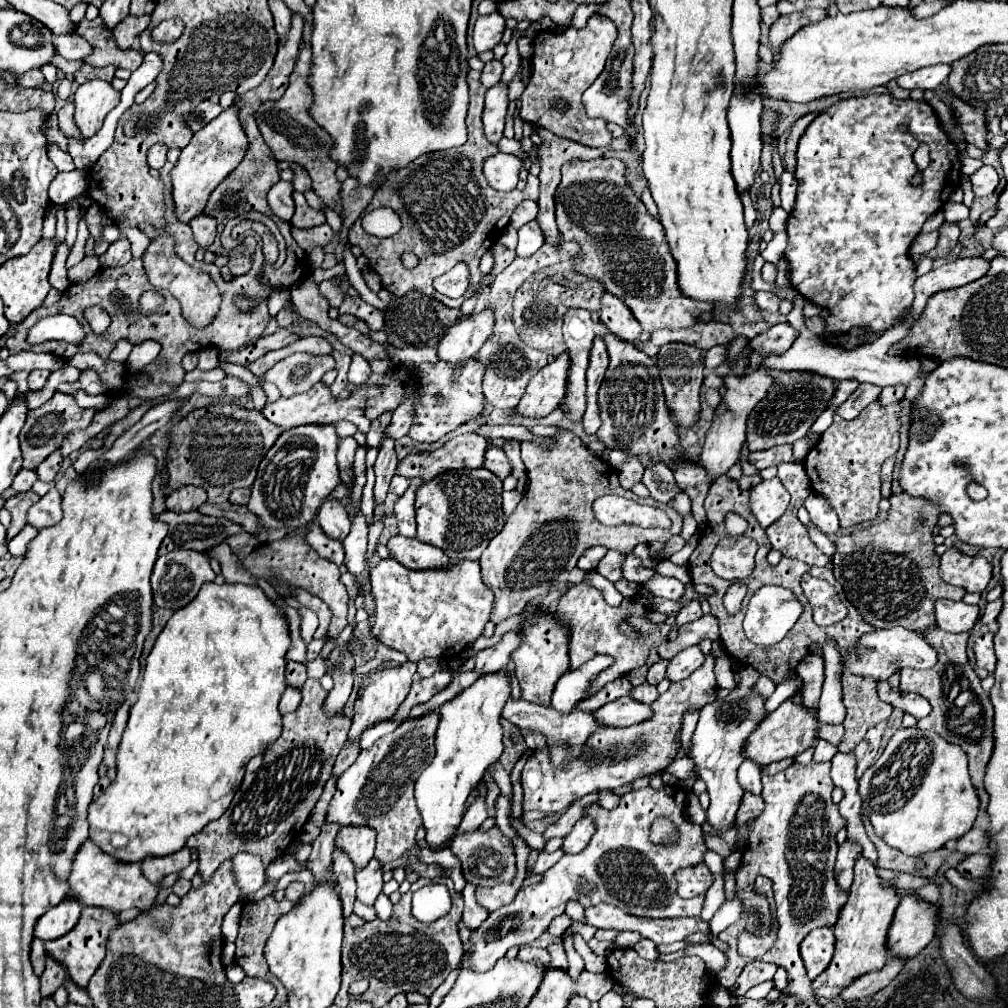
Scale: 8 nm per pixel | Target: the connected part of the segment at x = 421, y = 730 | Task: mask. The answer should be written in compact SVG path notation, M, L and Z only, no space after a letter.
M432 712L424 718L404 720L400 728L382 736L372 748L362 750L356 762L336 782L336 792L324 816L324 824L342 826L368 826L376 830L376 854L380 864L398 860L404 852L410 852L414 872L422 878L440 878L440 866L426 866L416 862L418 846L416 832L422 826L422 816L414 802L414 784L422 770L434 756L434 734L438 728L438 714Z

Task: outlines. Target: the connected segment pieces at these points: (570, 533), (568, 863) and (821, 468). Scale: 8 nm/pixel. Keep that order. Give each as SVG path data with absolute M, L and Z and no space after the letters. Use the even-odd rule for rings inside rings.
M572 432L556 434L554 444L522 442L522 462L530 478L528 490L514 514L510 514L504 530L480 556L484 584L488 584L494 594L494 610L490 616L490 622L494 624L518 614L528 600L542 600L552 590L566 590L568 574L574 570L580 554L590 546L606 546L608 550L628 554L638 544L650 544L654 540L668 542L682 530L682 516L668 504L662 506L672 520L668 530L646 530L634 524L600 524L592 512L592 502L600 496L616 494L650 506L654 506L654 500L638 498L630 490L624 490L618 482L618 474L598 456L588 452L582 440Z
M662 786L660 790L642 788L628 792L620 798L618 808L606 810L598 804L586 810L586 816L596 820L596 834L590 844L576 856L562 856L538 884L524 886L516 900L504 908L498 908L488 916L480 928L474 930L474 954L470 956L470 966L474 972L490 970L496 960L500 960L512 946L524 946L534 942L544 934L550 922L564 914L570 900L580 902L584 908L596 906L600 902L622 908L634 916L646 918L680 918L694 916L702 912L704 896L684 900L676 894L674 872L688 868L692 864L704 862L704 834L698 824L686 814L686 792L680 786ZM670 816L678 826L680 840L670 846L656 846L648 840L650 826L654 818Z
M878 400L866 406L856 420L844 420L834 414L834 424L820 436L820 442L808 452L804 464L812 490L822 494L836 510L842 528L876 518L880 502L880 466L898 450L898 410L900 404L882 406Z

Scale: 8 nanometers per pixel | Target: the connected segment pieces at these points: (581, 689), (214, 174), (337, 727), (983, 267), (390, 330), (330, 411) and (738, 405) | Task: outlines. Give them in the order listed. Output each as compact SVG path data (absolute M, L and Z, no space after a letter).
M596 656L584 666L564 672L562 678L556 682L550 706L558 712L570 712L580 700L588 698L588 684L608 666L612 666L610 656Z
M234 106L226 108L218 118L214 118L210 124L206 124L192 136L190 144L182 148L182 154L170 172L174 210L180 222L188 224L192 218L196 218L196 214L204 210L212 190L242 162L246 146L248 138L242 126L238 124L238 110Z
M308 678L306 684L302 686L302 704L298 710L294 710L292 714L284 716L284 730L282 736L270 744L262 756L262 766L258 768L258 772L254 774L246 774L230 808L216 820L210 822L202 832L194 834L188 840L188 848L198 848L200 852L200 868L198 872L202 874L202 880L208 880L212 876L212 872L224 862L228 860L228 856L236 856L240 852L252 852L252 854L260 854L264 864L268 866L276 856L280 856L288 844L300 834L302 826L306 824L312 808L316 806L318 798L322 796L324 784L328 782L330 774L332 774L332 766L336 762L336 756L340 754L344 742L348 740L348 730L352 720L344 714L344 710L340 710L336 716L328 716L324 712L324 700L326 700L328 692L320 686L318 680Z
M980 256L958 258L958 260L952 260L952 262L946 262L938 268L934 268L932 272L928 272L916 280L916 284L914 284L916 300L914 300L912 308L908 310L908 314L912 314L914 320L918 320L932 294L936 294L940 290L950 290L950 288L970 284L986 274L988 274L988 260L984 260Z
M410 292L408 296L404 298L396 298L390 302L388 310L386 310L386 326L384 326L384 332L388 334L388 342L392 346L414 346L414 348L424 348L424 346L430 346L430 348L436 348L440 338L442 338L442 332L446 332L446 328L458 318L460 310L452 310L452 308L446 308L442 302L434 300L434 298L428 298L428 296L422 296L418 292Z
M318 382L312 390L296 394L292 398L278 398L272 404L266 404L262 408L262 414L276 426L288 430L288 428L296 428L296 426L304 426L304 424L332 424L338 420L350 420L352 424L356 424L358 432L368 434L370 430L370 420L364 416L364 406L366 406L366 398L380 394L380 388L370 388L370 390L356 390L354 394L350 394L350 398L346 400L336 400L330 396L330 388L322 382Z
M756 372L756 374L748 374L746 378L726 376L724 384L726 384L726 394L722 396L722 404L726 406L726 412L714 416L714 422L706 432L704 450L700 454L700 464L704 464L704 470L714 478L726 474L738 462L740 448L746 440L746 420L754 410L754 406L768 394L768 388L774 384L774 378L770 374Z

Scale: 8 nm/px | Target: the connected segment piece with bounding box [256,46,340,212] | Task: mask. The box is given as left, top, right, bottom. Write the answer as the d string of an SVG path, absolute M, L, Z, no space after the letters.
M304 46L298 52L296 64L290 76L290 84L284 96L276 102L264 102L256 110L256 124L264 136L264 142L272 150L274 158L286 160L286 162L298 162L300 166L304 166L312 178L312 190L322 198L326 206L340 212L340 196L338 196L340 182L334 176L336 162L328 158L328 150L332 148L332 138L308 114L308 108L312 104L312 90L306 84L308 72L310 72L310 48Z

